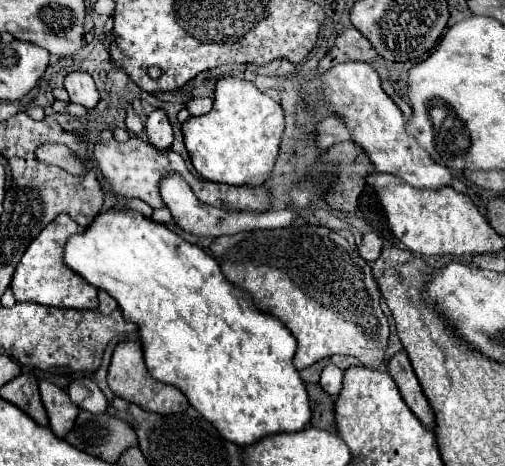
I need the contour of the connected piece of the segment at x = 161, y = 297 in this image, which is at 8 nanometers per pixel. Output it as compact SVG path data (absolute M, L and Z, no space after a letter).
M109 208L103 210L95 216L95 220L85 228L85 232L81 234L73 234L63 250L63 262L67 268L71 268L75 274L79 274L81 278L85 278L89 284L93 284L99 290L105 290L107 294L111 294L119 308L123 310L125 320L131 320L139 326L139 336L141 336L141 346L143 346L143 358L145 364L151 372L151 376L163 384L171 384L175 388L179 388L189 404L201 412L203 418L207 418L207 422L211 422L219 434L223 434L223 438L231 440L237 446L247 446L253 444L257 440L261 440L263 436L269 434L277 434L277 432L297 432L303 430L305 426L309 426L311 420L311 408L309 408L309 398L307 398L307 390L303 380L299 378L299 372L293 366L293 354L297 348L297 340L293 338L293 334L289 332L289 328L275 316L259 312L259 308L255 308L251 294L243 292L241 288L233 286L231 282L225 280L225 276L221 274L219 264L215 262L215 258L211 258L209 254L205 254L199 246L189 244L187 240L183 240L179 234L175 234L173 230L169 230L167 226L153 222L149 218L145 218L141 212L131 210L131 208Z

